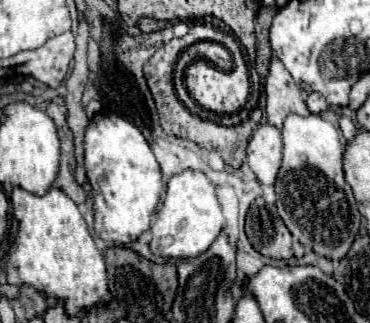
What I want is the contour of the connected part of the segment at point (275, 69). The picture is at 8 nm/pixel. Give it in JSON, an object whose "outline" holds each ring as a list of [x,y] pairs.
{"outline":[[[273,58],[269,76],[265,82],[265,94],[267,94],[267,120],[271,126],[279,128],[283,126],[283,120],[287,114],[299,114],[309,116],[309,108],[303,100],[301,88],[291,80],[291,74],[285,70],[285,66]]]}

